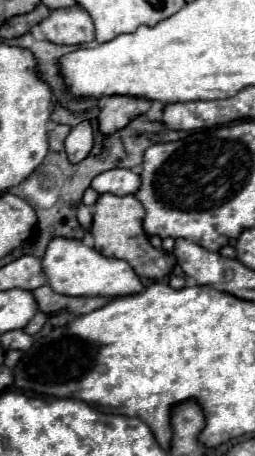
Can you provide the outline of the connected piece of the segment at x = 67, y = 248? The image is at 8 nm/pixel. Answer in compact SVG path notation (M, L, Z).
M64 237L52 239L42 259L42 267L50 287L62 295L74 295L74 297L102 295L114 299L114 297L134 295L144 289L142 281L126 261L104 257L92 247L86 247L82 241L76 239L64 239Z

